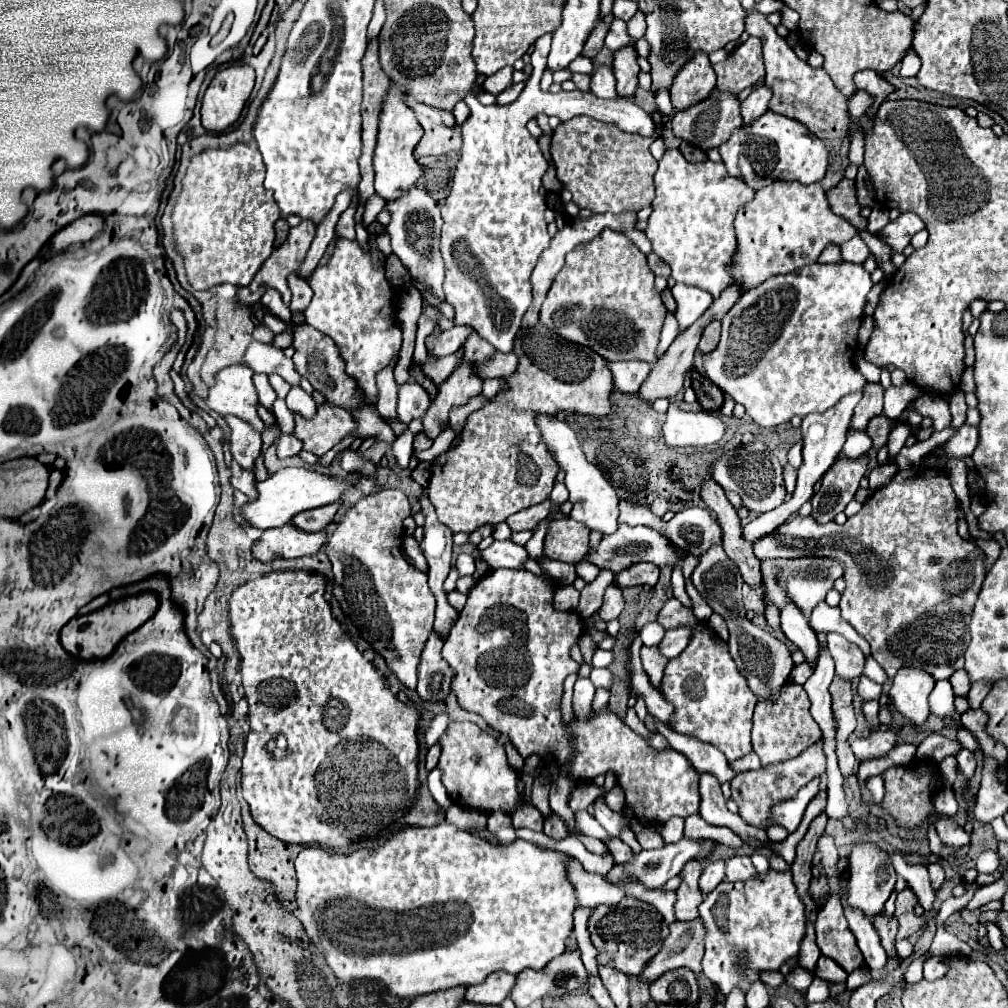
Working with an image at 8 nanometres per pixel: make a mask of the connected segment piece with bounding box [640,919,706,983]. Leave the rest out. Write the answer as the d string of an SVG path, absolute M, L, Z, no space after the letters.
M700 919L692 923L676 921L670 925L670 935L666 937L662 949L650 963L646 963L640 981L642 983L654 983L660 975L672 969L688 967L694 973L700 973L700 961L702 961L702 937L704 937L704 925Z

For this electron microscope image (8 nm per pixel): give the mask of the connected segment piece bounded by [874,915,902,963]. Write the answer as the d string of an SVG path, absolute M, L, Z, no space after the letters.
M878 915L874 919L874 929L878 931L880 939L882 939L882 947L886 949L888 957L892 959L898 959L898 963L902 961L896 953L896 947L894 947L894 941L896 941L896 931L898 931L898 921L896 919L888 919L886 915Z

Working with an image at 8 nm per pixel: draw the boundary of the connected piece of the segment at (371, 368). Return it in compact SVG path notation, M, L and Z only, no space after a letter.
M338 239L336 247L328 259L326 265L318 267L310 277L310 287L314 291L314 297L310 305L306 307L306 323L322 331L324 335L332 337L334 343L340 349L342 359L346 361L346 373L356 379L356 385L360 393L364 395L364 401L358 409L352 411L352 417L356 421L354 433L346 435L338 447L328 451L324 457L320 457L320 465L330 467L332 459L342 451L348 449L356 439L370 439L392 443L396 439L394 429L380 417L376 409L378 401L378 387L376 387L376 373L386 369L394 359L400 355L402 347L402 331L396 317L396 301L400 289L394 287L384 273L384 265L374 267L370 251L364 251L358 241L350 239Z

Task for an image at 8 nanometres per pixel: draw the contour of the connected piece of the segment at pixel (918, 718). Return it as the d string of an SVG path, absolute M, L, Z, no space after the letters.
M902 667L892 679L888 695L896 711L900 711L904 717L908 717L914 725L920 727L930 715L928 695L932 689L934 689L934 679L926 671L914 667Z

